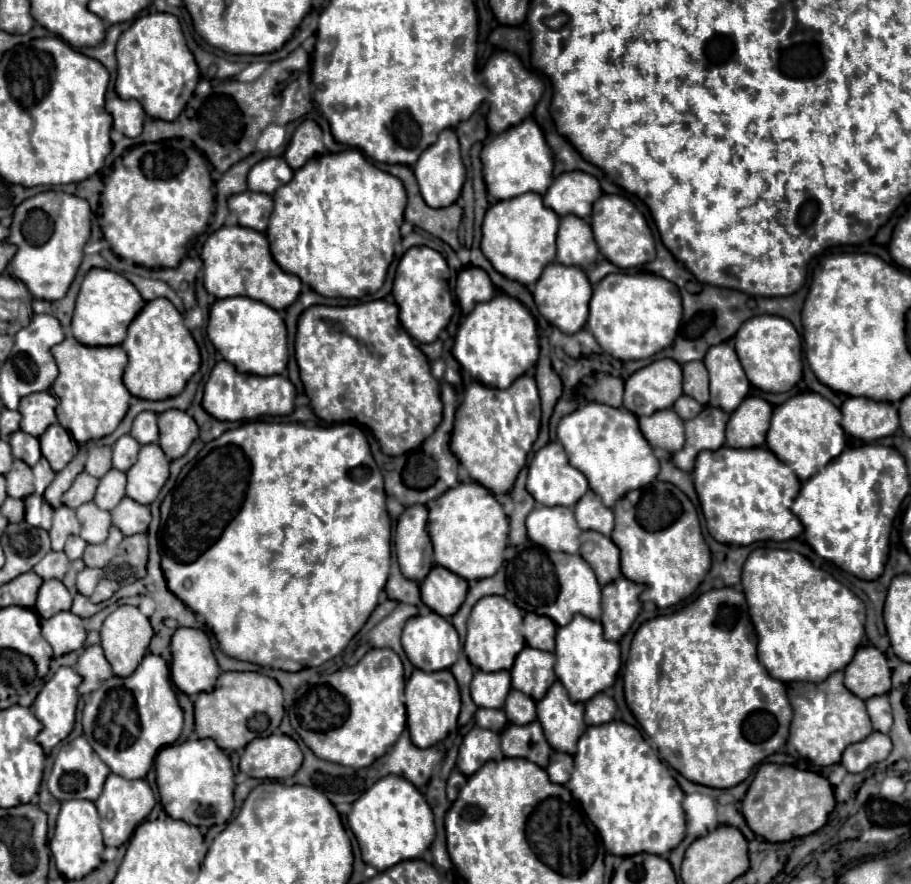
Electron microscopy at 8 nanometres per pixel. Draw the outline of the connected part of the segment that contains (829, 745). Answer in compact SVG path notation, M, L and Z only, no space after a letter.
M833 672L823 684L791 682L787 686L787 696L793 706L787 752L795 752L815 766L837 764L849 744L859 742L873 732L865 702L845 688L843 672Z

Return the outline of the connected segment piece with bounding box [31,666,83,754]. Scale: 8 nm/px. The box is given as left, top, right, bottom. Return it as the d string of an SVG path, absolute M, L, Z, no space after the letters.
M61 666L53 678L43 686L43 690L37 694L31 710L35 712L35 716L41 720L43 724L43 730L39 732L37 736L37 742L43 746L43 750L49 754L53 746L57 746L63 738L67 738L73 730L73 724L75 724L75 708L77 708L77 700L79 700L79 684L81 684L81 676L69 668L69 666Z

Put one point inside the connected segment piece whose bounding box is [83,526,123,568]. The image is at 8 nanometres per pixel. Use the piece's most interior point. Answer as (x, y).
(98, 556)

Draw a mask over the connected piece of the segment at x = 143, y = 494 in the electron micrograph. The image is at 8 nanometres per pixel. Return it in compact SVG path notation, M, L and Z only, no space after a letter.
M159 444L141 446L137 462L127 470L127 496L151 504L169 476L169 460Z

